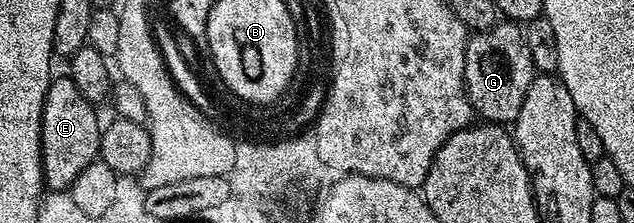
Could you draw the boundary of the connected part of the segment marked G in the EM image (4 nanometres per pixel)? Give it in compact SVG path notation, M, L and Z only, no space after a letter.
M496 22L489 30L476 32L467 41L465 90L474 115L484 121L500 126L514 125L536 74L523 28L518 23Z

